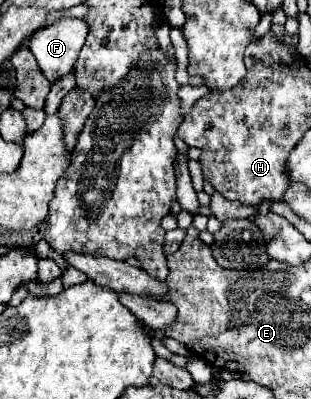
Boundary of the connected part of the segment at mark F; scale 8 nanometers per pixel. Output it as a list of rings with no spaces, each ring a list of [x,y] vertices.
[[[63,18],[31,36],[29,50],[51,84],[73,70],[85,36],[87,24],[79,18]]]

